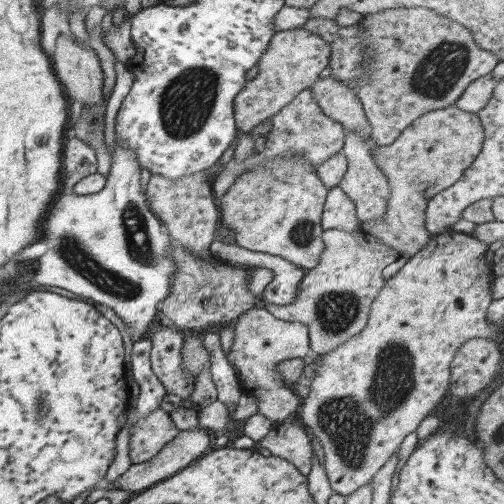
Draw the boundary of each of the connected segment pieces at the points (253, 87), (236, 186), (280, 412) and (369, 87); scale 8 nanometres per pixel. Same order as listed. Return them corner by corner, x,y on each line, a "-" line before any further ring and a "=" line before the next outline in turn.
303,27
280,31
269,42
258,62
258,76
245,84
233,100
233,117
237,128
251,132
257,124
280,112
305,88
320,80
320,73
330,64
331,48
319,36
=
292,151
266,161
261,167
246,171
229,186
225,195
217,199
217,204
222,222
235,232
237,245
257,253
286,259
307,270
317,266
325,247
321,235
321,220
328,191
327,186
319,179
316,167
307,163
300,151
=
259,304
238,317
234,334
231,352
226,356
230,364
234,363
239,368
239,378
245,385
243,391
258,398
256,416
261,415
277,423
296,415
302,398
296,395
293,385
286,383
277,372
277,362
291,358
303,359
312,353
308,327
301,322
280,320
=
426,7
388,9
363,15
358,23
361,23
364,30
363,35
376,38
367,42
370,47
362,47
362,51
365,51
370,59
363,68
370,76
365,76
367,79
362,82
352,79
346,83
361,99
363,111
371,126
371,135
378,146
392,145
398,135
417,118
455,103
470,83
490,75
500,62
492,51
480,48
476,44
469,28

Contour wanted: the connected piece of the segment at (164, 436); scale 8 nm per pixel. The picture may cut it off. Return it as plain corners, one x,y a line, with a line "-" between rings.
158,408
148,413
148,417
140,415
130,434
131,464
140,464
153,459
180,434
180,430
171,420
171,414

